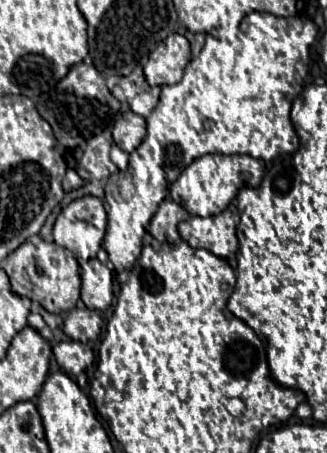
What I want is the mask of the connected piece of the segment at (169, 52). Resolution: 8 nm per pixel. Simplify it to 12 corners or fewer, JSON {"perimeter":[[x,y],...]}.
{"perimeter":[[171,34],[143,67],[149,86],[177,84],[191,50]]}

